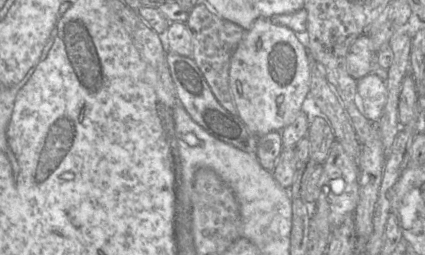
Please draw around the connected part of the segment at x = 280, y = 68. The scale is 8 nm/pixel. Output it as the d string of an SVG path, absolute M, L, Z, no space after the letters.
M260 17L246 30L230 60L229 86L238 117L255 137L271 131L282 131L291 124L300 111L305 97L310 91L310 55L308 50L290 28L272 23Z

